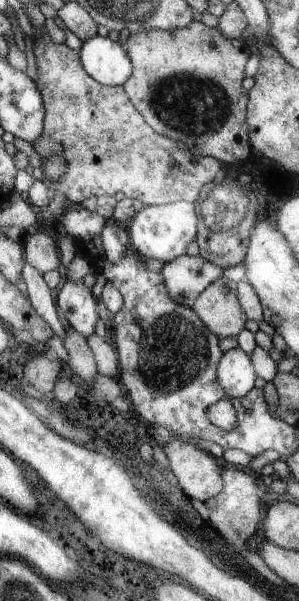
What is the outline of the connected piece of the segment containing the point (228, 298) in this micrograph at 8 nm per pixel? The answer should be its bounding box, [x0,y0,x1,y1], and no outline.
[192,277,247,338]

